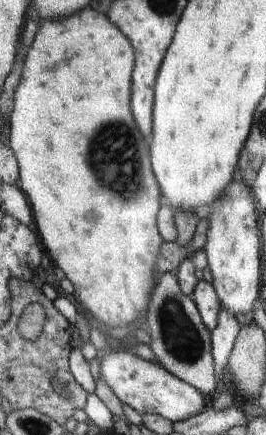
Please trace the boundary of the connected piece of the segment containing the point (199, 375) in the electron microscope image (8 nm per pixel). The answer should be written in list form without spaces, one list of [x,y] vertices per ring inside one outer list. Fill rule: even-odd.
[[[163,273],[159,282],[152,291],[148,312],[146,313],[145,327],[149,332],[149,347],[155,353],[155,359],[173,375],[178,376],[185,383],[192,384],[202,394],[212,393],[216,387],[217,379],[212,360],[212,332],[207,331],[201,314],[193,301],[192,296],[183,295],[179,287],[178,279],[171,273]]]

